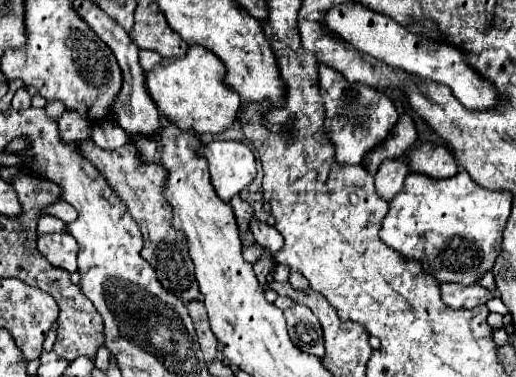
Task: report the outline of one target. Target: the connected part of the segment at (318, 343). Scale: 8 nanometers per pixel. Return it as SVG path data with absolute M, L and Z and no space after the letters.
M295 305L285 311L285 319L287 319L287 329L289 329L291 341L301 351L311 353L321 359L325 355L323 331L321 331L321 325L319 325L317 317L313 315L313 311L307 305Z

